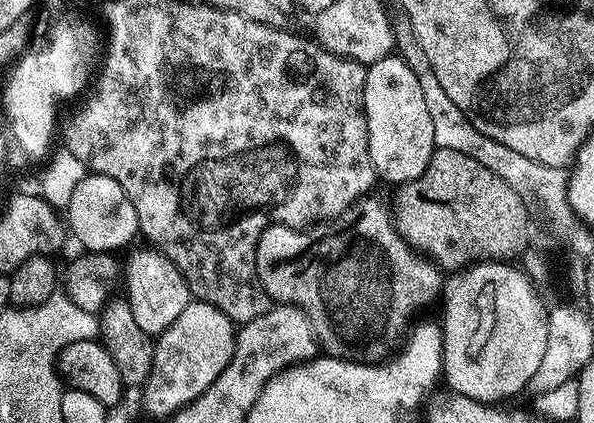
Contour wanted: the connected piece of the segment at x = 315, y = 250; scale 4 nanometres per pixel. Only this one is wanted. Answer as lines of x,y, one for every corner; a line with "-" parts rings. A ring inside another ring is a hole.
369,193
363,199
357,199
356,202
351,203
340,215
334,215
331,219
313,222
303,229
296,225
274,223
261,233
260,240
256,246
256,276
260,278
260,284
263,285
264,292
268,294
269,300
275,301
280,305
295,305
301,307
310,321
312,332
316,335
317,344
323,350
325,347
328,350
325,352
333,359
350,359
353,361
383,360
389,354
388,346
396,338
399,340
405,334
406,328
409,326
408,318
419,307
430,302
440,291
441,268
437,267
427,255
417,251
416,248
411,247
407,243
397,230
391,208
388,209
382,200
375,199
374,196
375,194

